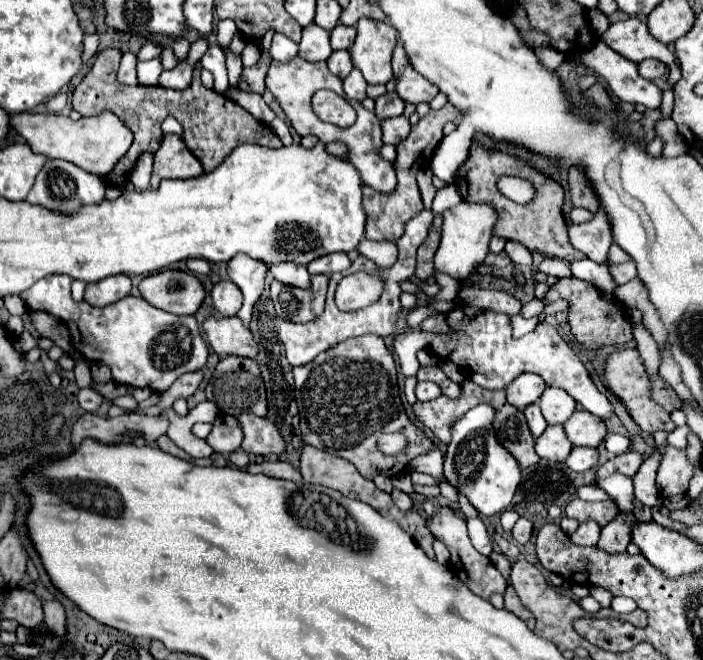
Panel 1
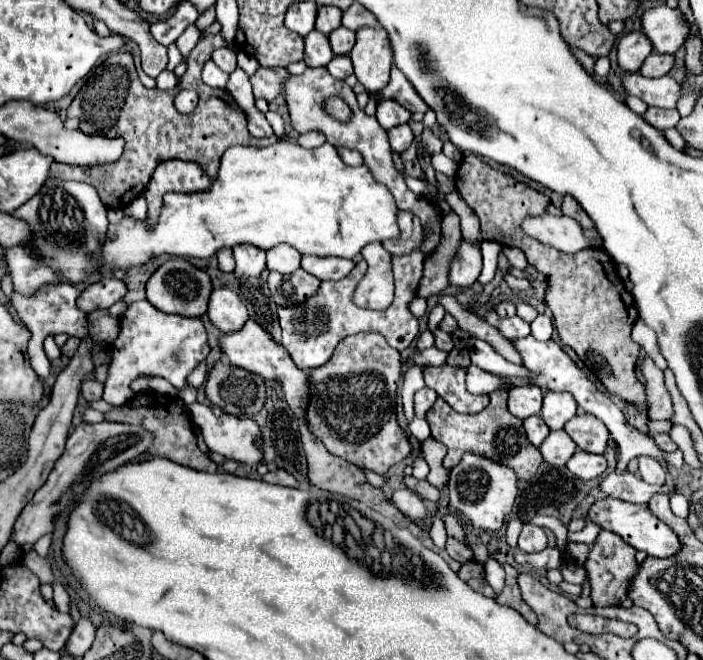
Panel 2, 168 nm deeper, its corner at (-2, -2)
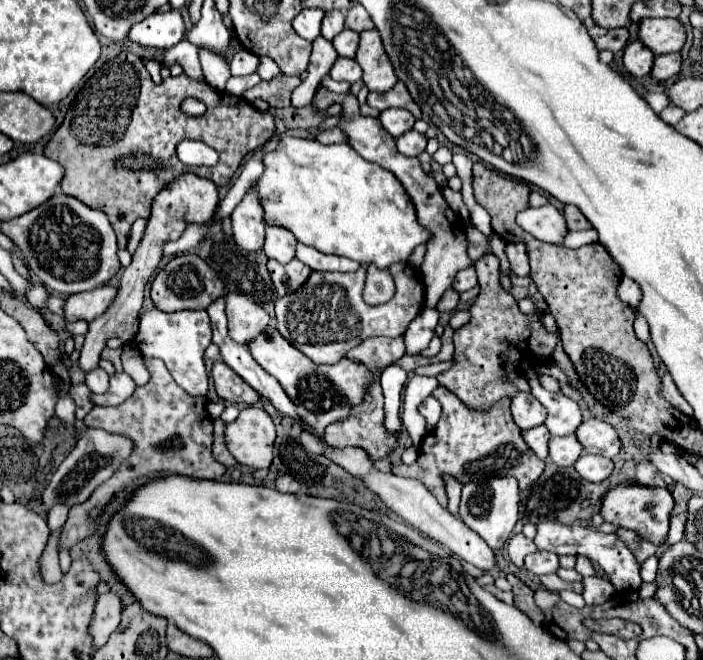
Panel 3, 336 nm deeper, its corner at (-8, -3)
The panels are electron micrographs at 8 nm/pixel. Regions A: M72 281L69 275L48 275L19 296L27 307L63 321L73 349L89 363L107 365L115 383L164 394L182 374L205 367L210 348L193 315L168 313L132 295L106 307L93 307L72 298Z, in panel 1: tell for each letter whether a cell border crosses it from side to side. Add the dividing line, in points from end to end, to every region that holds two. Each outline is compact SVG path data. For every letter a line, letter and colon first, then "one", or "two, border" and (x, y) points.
A: one

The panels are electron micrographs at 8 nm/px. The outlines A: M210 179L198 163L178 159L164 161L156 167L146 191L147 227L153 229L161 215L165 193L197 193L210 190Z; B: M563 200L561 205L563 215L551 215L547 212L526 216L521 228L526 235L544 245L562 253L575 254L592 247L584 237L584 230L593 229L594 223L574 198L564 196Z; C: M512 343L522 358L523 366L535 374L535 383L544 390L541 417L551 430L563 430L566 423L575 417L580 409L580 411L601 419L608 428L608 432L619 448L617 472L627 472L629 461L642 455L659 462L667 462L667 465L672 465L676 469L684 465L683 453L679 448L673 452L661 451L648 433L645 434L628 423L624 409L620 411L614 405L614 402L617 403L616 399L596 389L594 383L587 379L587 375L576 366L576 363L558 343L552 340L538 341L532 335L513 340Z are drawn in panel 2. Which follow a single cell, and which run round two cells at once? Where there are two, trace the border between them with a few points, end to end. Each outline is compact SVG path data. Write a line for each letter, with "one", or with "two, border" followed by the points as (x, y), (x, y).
A: one
B: two, border (563, 215), (575, 220), (583, 230)
C: two, border (544, 391), (567, 391), (573, 397), (578, 409)

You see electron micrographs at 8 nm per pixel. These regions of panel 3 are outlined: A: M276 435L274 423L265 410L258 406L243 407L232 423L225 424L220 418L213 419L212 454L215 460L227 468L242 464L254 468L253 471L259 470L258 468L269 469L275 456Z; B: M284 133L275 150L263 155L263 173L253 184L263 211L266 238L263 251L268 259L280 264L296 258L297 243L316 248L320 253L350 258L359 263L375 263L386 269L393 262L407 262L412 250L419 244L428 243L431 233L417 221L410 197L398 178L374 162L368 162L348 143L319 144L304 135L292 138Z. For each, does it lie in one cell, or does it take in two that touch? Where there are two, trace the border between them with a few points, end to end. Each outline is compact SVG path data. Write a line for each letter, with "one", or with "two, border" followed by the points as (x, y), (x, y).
A: two, border (225, 424), (223, 430), (224, 443), (237, 463)
B: two, border (266, 225), (277, 225), (280, 228), (285, 228), (297, 242)

